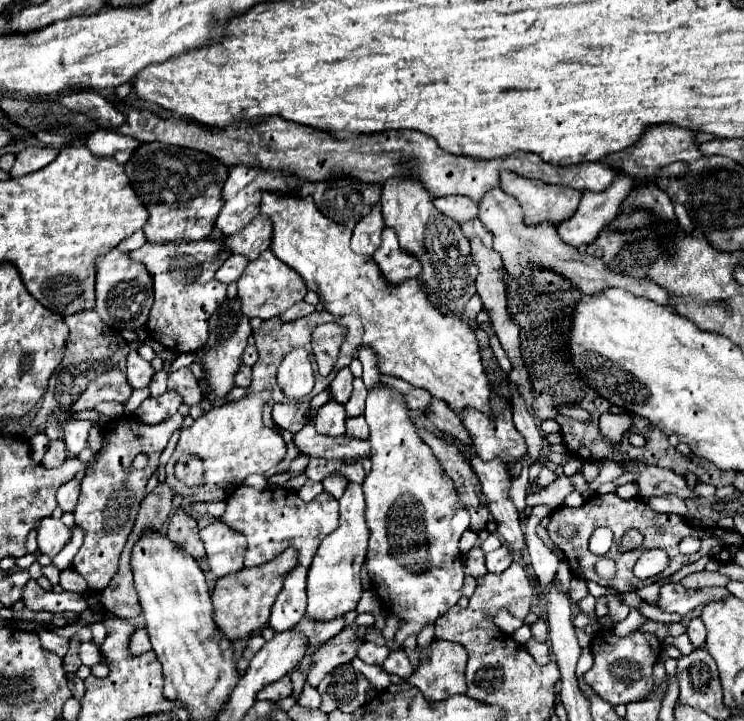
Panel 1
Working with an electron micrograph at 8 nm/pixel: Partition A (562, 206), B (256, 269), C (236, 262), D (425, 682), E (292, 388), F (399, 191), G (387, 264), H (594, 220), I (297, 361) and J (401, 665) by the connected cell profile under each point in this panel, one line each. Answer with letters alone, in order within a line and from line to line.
A
B
C
D
E I
F
G
H
J

